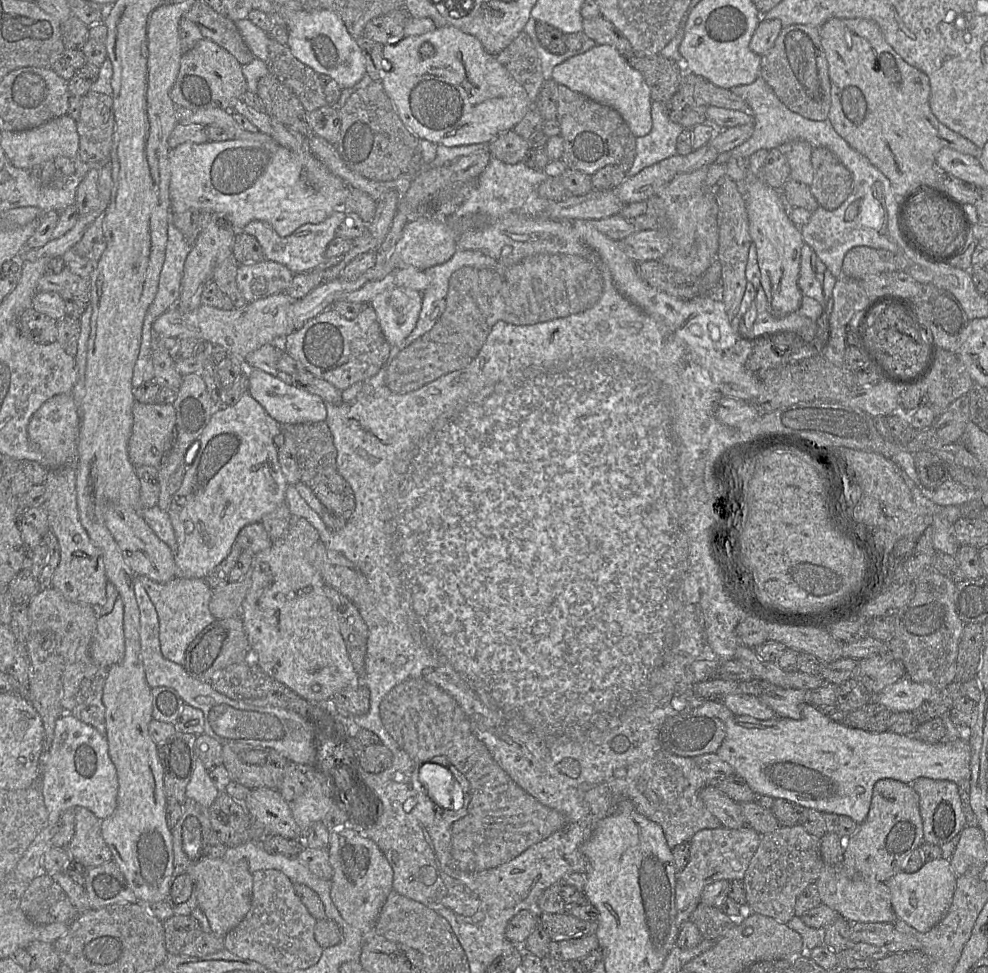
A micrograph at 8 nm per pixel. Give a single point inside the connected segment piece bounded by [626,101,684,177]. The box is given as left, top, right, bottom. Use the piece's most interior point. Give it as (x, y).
(660, 144)

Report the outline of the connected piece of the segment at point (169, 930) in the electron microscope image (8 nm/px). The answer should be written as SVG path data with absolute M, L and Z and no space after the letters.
M173 915L163 923L169 955L181 955L183 947L203 932L193 915Z

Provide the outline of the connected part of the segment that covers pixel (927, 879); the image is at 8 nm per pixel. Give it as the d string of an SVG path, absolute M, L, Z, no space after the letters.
M950 860L927 861L914 873L900 870L885 883L891 893L892 908L898 917L919 932L928 932L948 913L956 889L956 874Z

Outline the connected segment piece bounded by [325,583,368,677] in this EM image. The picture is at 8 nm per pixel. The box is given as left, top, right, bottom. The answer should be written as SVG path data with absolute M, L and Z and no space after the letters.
M325 583L325 593L336 613L339 630L356 673L363 676L368 628L355 604Z

